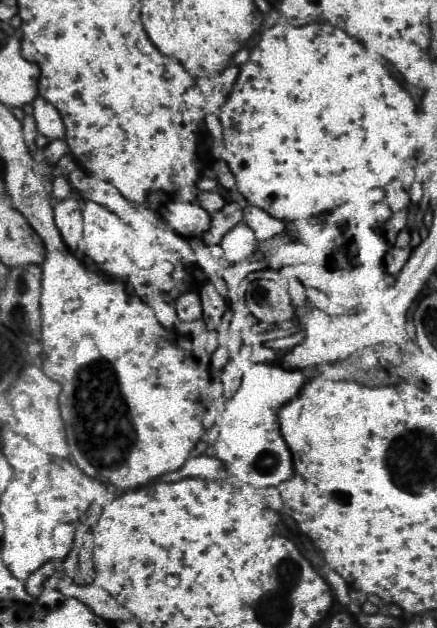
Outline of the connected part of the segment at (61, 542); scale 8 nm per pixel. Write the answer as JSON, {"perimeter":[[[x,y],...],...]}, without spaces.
{"perimeter":[[[60,523],[56,529],[54,529],[54,547],[56,547],[56,557],[60,561],[66,559],[66,555],[70,553],[72,549],[72,539],[74,539],[74,525],[68,525],[68,523]]]}

